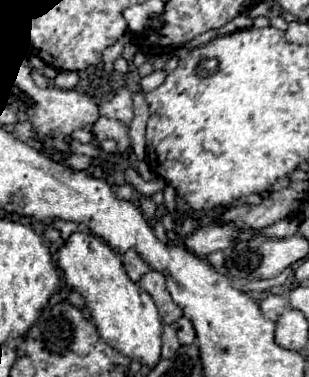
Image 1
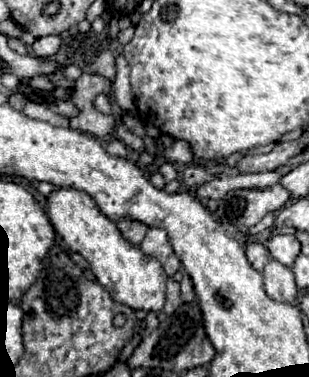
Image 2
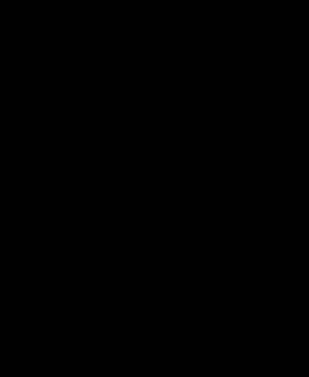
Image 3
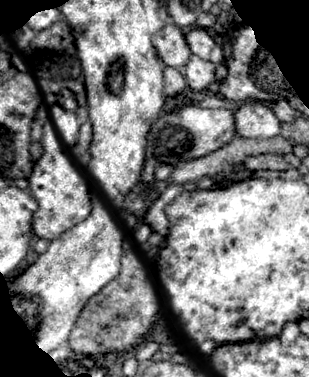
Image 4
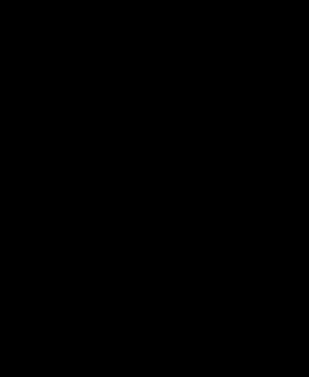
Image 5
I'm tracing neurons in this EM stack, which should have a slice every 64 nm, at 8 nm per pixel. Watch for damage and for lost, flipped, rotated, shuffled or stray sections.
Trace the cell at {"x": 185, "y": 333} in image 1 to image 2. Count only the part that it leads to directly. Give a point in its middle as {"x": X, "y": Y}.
{"x": 187, "y": 295}

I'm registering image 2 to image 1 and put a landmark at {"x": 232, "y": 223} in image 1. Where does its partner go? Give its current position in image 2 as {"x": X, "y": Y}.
{"x": 229, "y": 176}

